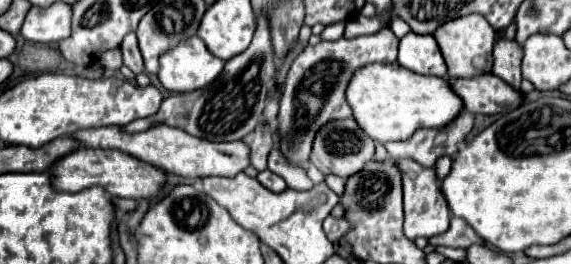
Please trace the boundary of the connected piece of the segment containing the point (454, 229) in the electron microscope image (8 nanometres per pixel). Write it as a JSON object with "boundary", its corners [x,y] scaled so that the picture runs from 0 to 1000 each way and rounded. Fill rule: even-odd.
{"boundary":[[[790,814],[790,860],[786,860],[786,875],[755,898],[751,920],[755,928],[776,928],[776,936],[825,936],[832,920],[846,920],[846,905],[835,898],[832,875],[818,845],[811,845],[797,814]]]}

